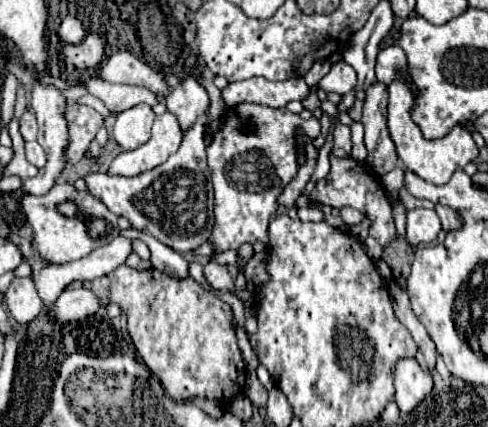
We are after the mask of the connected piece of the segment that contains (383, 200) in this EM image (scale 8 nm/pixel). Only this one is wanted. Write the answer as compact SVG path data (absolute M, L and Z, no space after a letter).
M331 154L329 162L331 162L329 174L323 180L317 180L317 184L311 192L301 192L301 196L297 198L297 208L305 208L309 200L327 204L327 206L337 208L337 210L343 208L343 206L353 206L363 214L363 218L371 220L369 236L373 236L381 246L387 246L397 236L397 232L395 232L395 224L393 224L391 202L385 194L383 184L379 182L379 178L375 178L373 174L367 174L367 168L351 156L339 158L339 156Z

